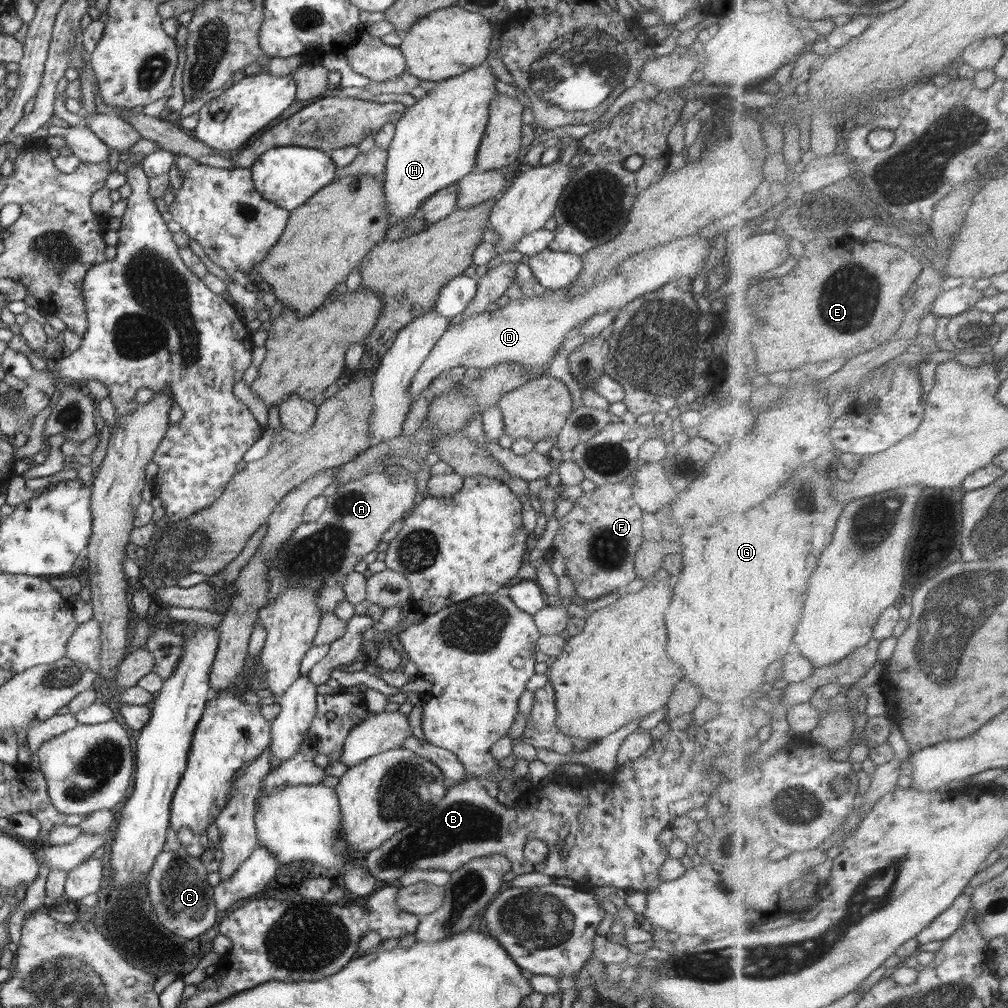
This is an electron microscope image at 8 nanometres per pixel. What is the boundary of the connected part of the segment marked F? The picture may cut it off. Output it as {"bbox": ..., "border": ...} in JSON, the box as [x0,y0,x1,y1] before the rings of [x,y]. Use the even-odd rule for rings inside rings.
{"bbox":[548,481,644,602],"border":[[[630,481],[597,486],[577,498],[568,514],[558,519],[559,528],[548,552],[558,552],[564,557],[564,575],[573,580],[576,597],[581,602],[622,592],[636,579],[636,551],[644,543],[643,510],[632,493]]]}

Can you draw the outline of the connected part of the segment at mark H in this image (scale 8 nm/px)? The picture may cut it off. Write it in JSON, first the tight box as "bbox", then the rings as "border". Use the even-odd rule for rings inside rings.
{"bbox":[383,63,499,225],"border":[[[482,63],[462,75],[438,81],[438,84],[413,106],[405,108],[401,118],[395,122],[396,133],[387,149],[387,162],[383,172],[384,195],[386,195],[387,212],[390,215],[389,225],[398,220],[416,218],[417,211],[430,195],[440,189],[454,185],[458,179],[475,172],[476,152],[489,120],[491,101],[497,96],[496,81],[499,80],[487,63]]]}

